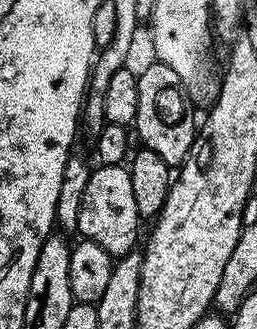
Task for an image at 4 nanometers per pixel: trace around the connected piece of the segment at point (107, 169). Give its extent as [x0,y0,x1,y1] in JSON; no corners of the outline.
[78,164,141,258]

